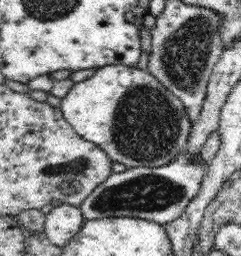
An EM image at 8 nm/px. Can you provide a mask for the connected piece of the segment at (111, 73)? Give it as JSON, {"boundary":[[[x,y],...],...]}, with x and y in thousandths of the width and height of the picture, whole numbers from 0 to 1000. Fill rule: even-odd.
{"boundary":[[[498,250],[419,262],[365,309],[311,324],[232,402],[320,527],[423,578],[465,633],[515,641],[527,656],[660,652],[710,637],[768,590],[793,520],[788,461],[755,398],[631,289],[564,262]]]}

